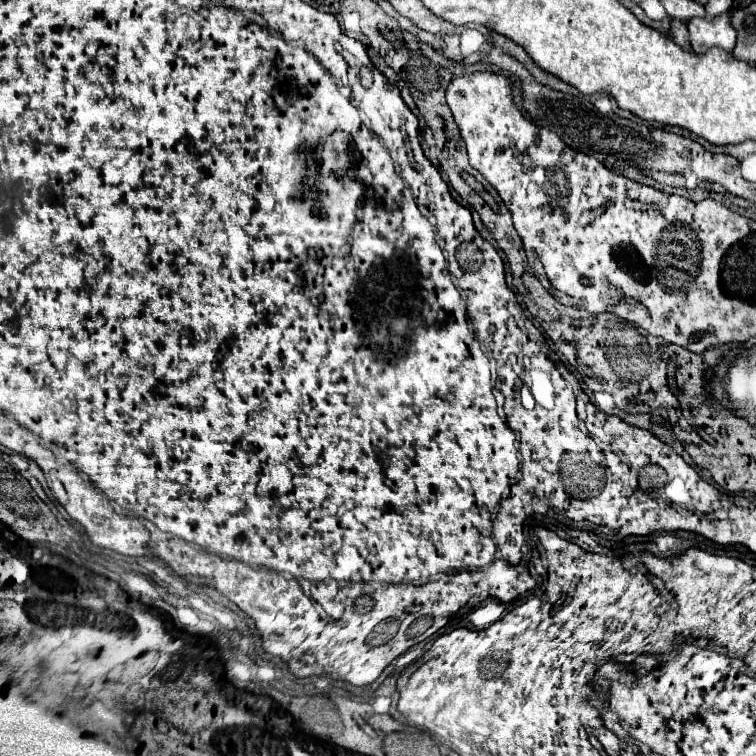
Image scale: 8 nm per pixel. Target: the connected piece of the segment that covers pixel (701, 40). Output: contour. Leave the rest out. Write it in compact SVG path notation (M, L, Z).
M732 13L718 17L694 17L688 21L690 45L696 53L706 53L712 47L732 51L736 45L736 29L730 23Z

